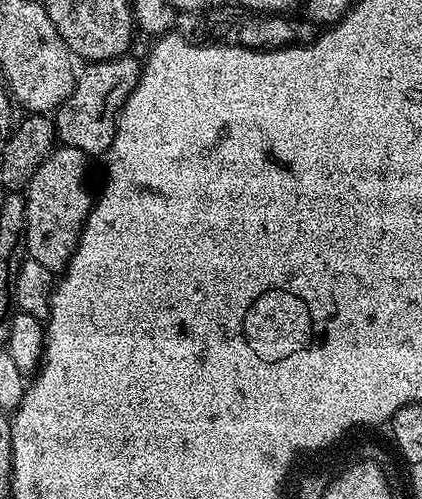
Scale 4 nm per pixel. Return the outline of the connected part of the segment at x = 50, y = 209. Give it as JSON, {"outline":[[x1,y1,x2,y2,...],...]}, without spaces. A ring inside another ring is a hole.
{"outline":[[54,147,39,165,24,189,25,197,25,250,28,259,40,262,55,274,60,273,77,249,77,238,89,216,91,195,85,189,85,153]]}

